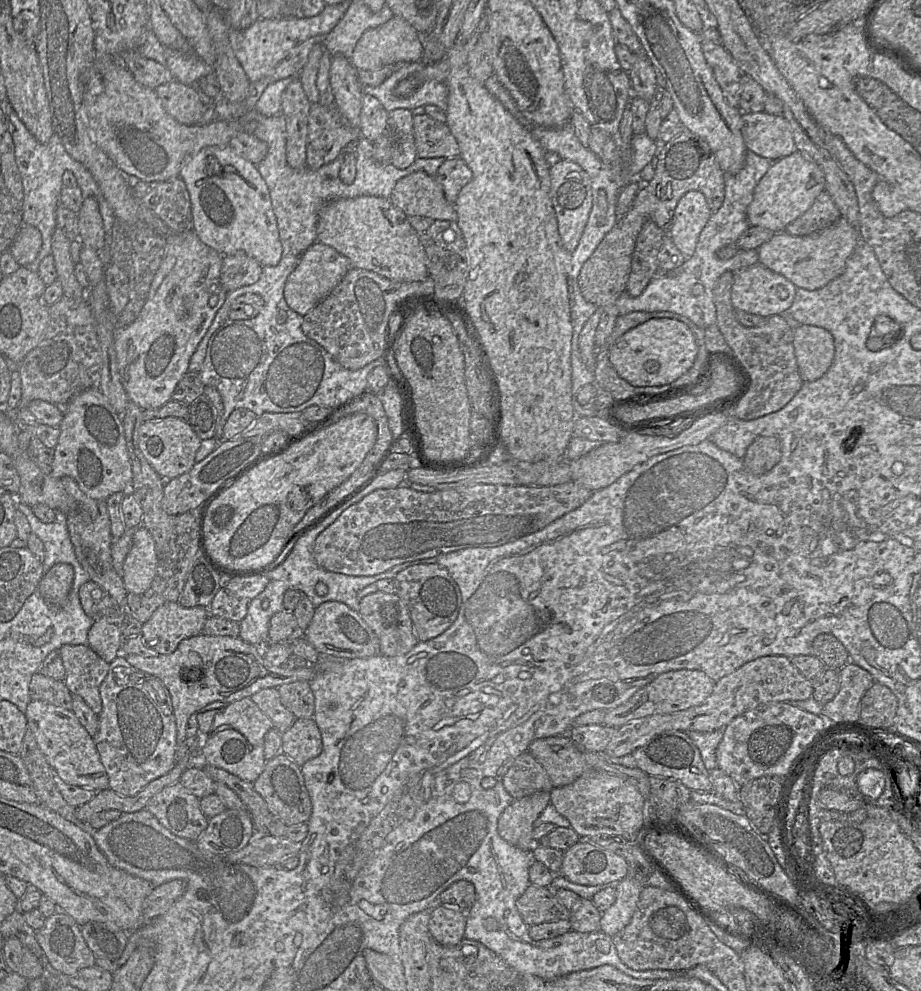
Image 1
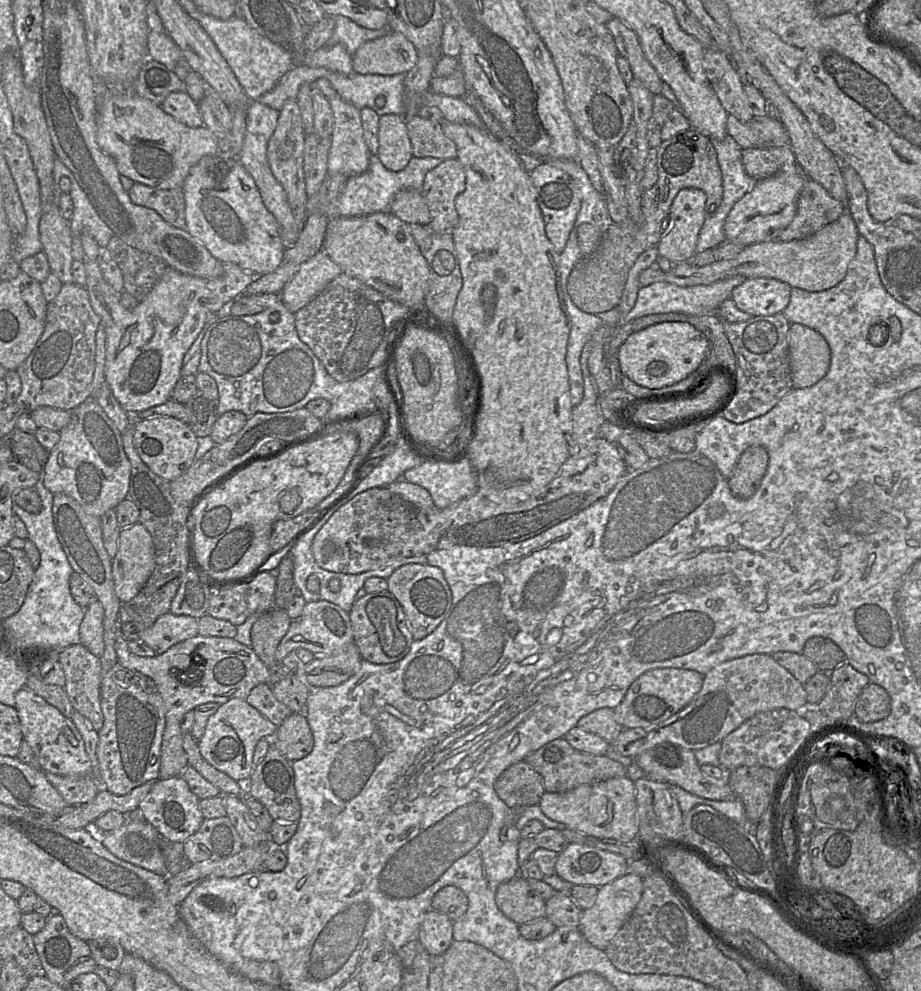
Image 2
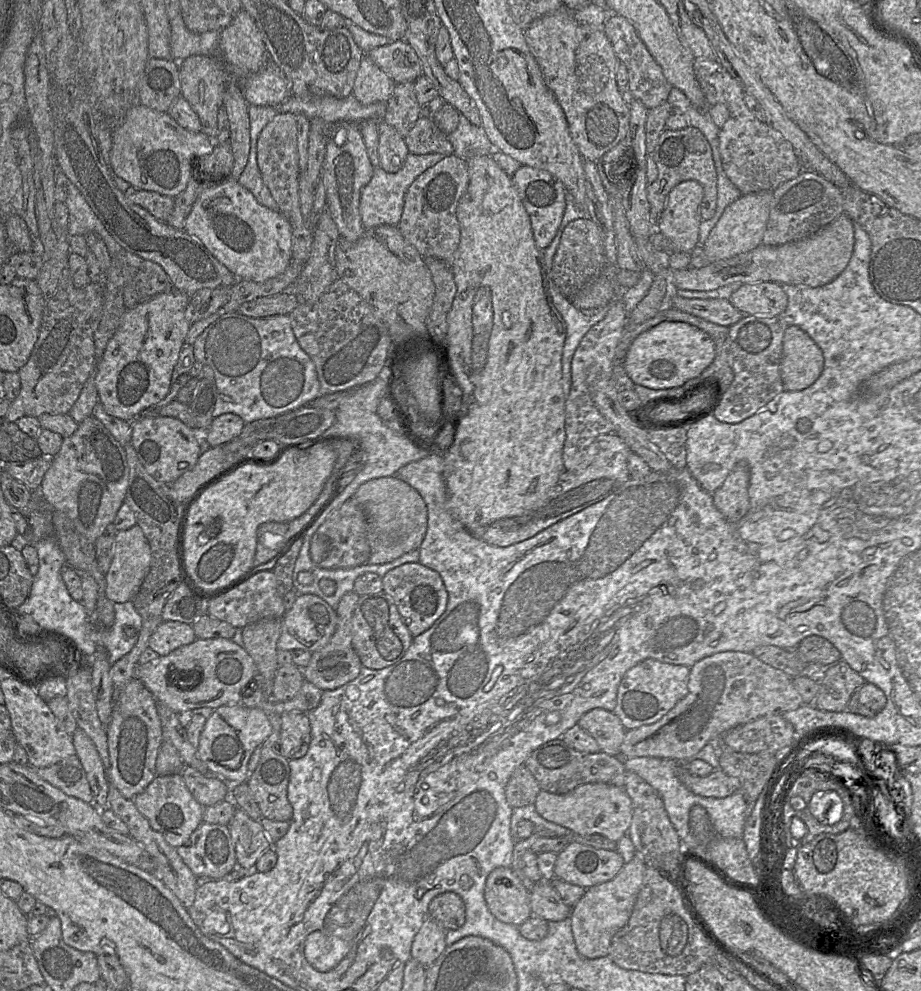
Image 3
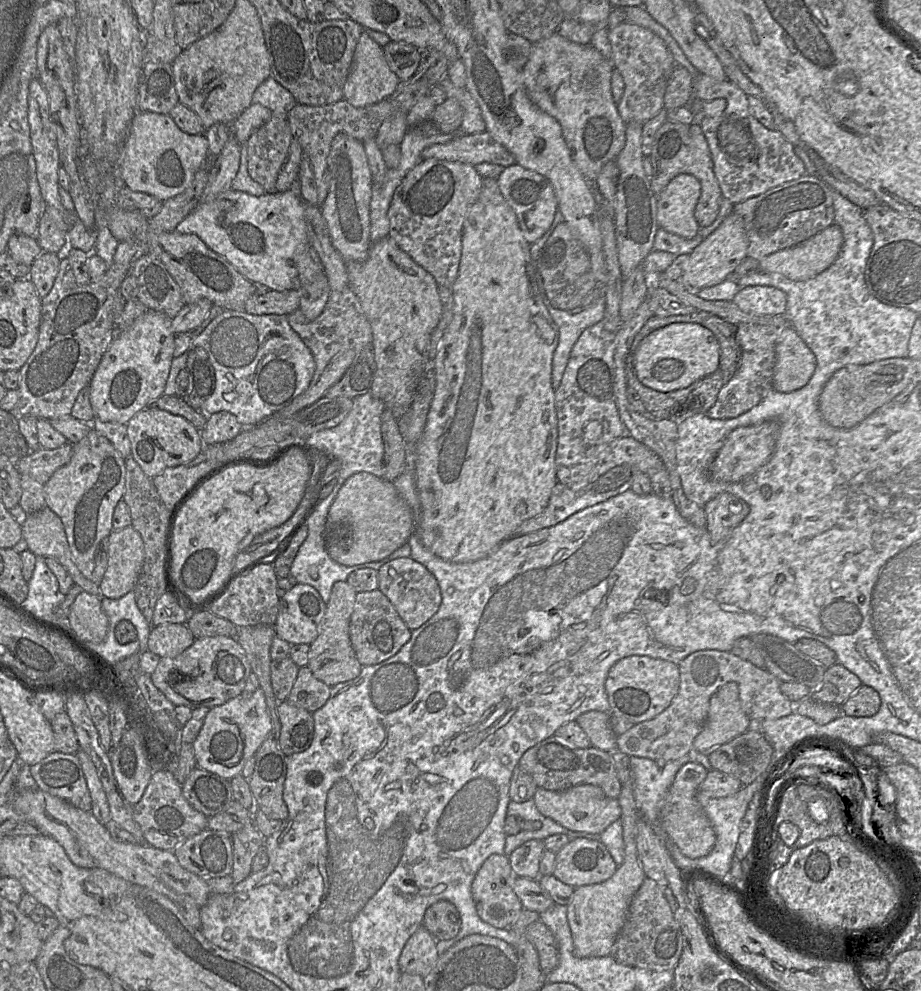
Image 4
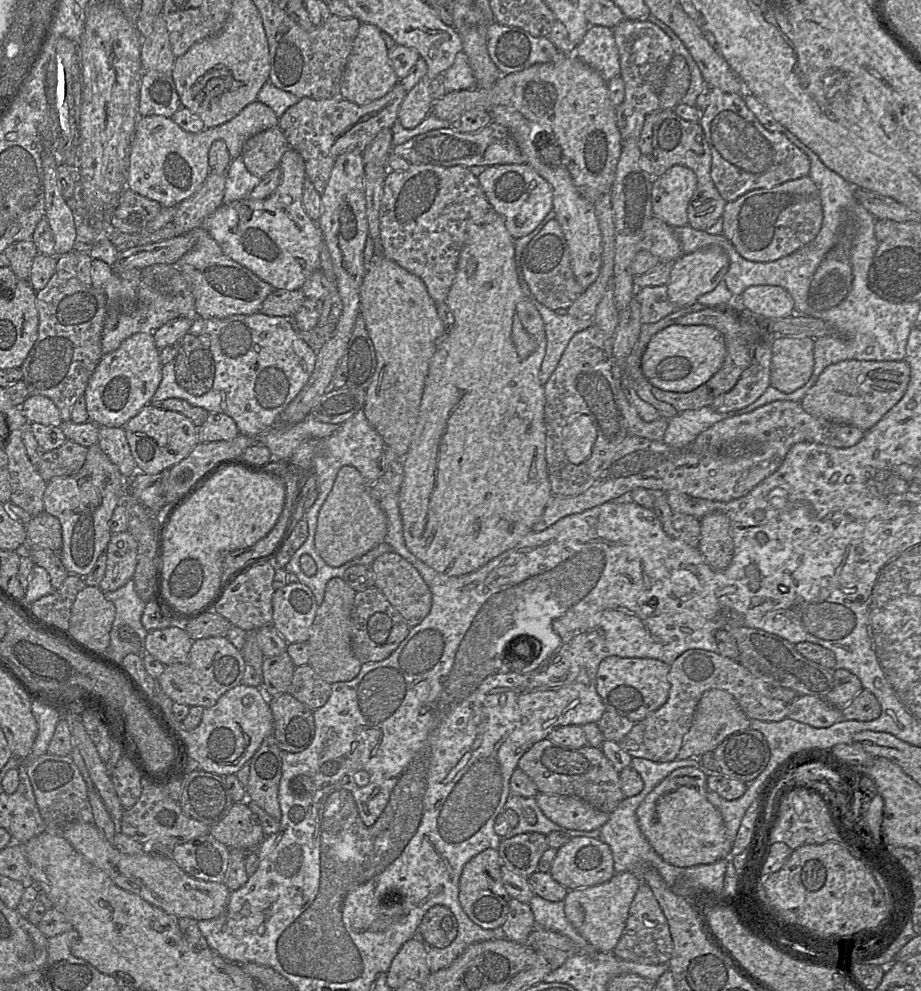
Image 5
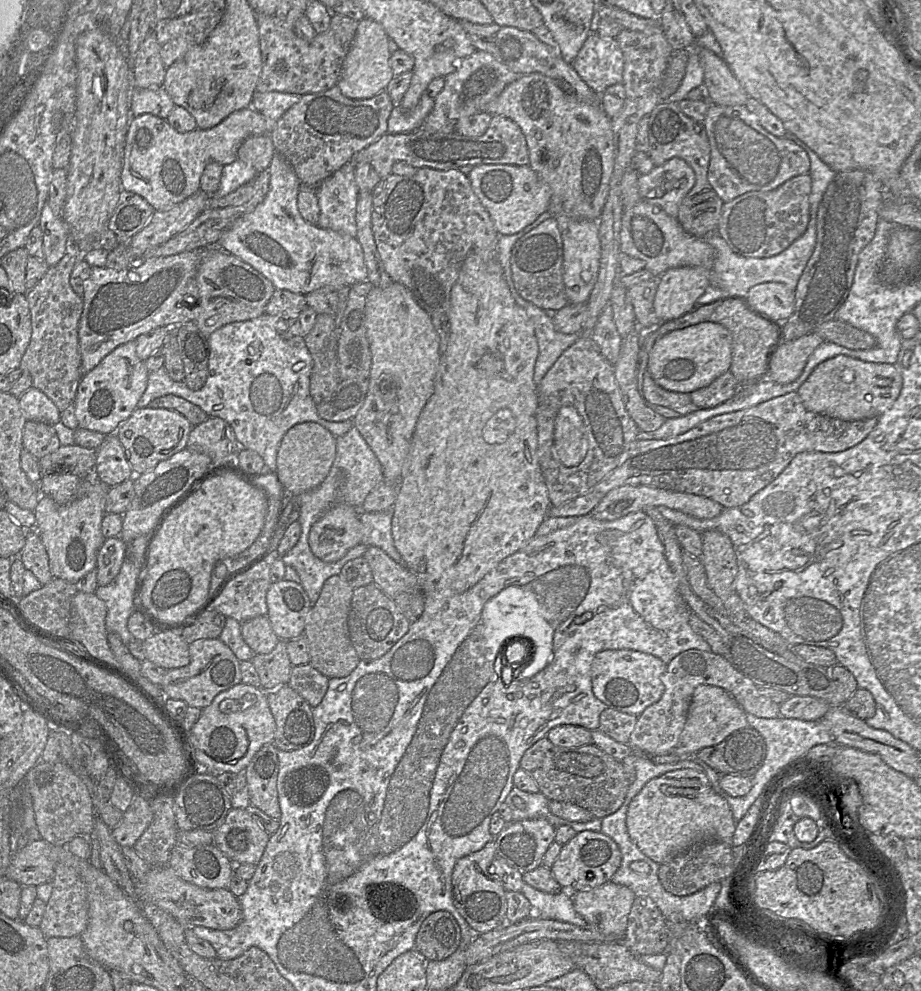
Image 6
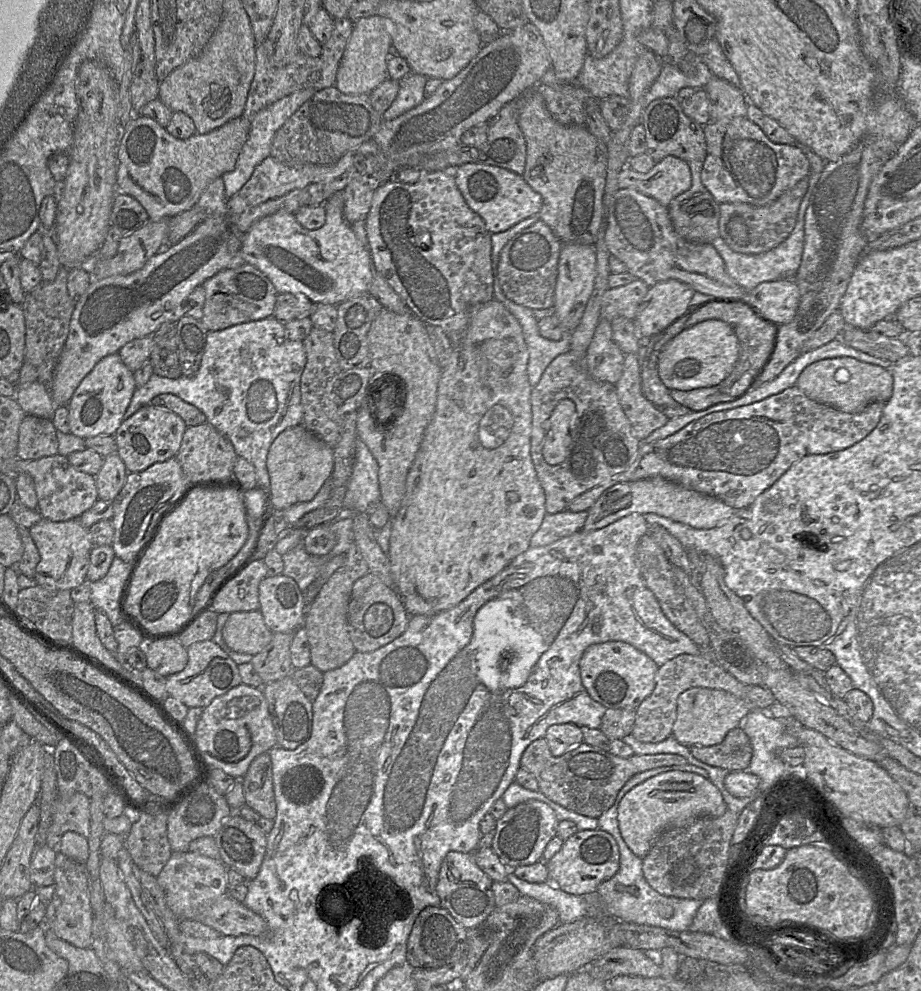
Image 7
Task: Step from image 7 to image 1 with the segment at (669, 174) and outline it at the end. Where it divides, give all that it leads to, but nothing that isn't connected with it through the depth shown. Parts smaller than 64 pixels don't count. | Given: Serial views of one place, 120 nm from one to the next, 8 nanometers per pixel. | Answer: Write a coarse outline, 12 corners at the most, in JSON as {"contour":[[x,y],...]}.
{"contour":[[700,191],[679,200],[668,234],[694,254],[711,215]]}

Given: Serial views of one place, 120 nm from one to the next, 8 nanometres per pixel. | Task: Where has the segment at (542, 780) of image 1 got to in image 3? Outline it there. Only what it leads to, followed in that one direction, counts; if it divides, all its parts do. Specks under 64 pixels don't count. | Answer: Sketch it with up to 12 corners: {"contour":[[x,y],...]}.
{"contour":[[520,765],[506,787],[512,808],[534,804],[541,788]]}

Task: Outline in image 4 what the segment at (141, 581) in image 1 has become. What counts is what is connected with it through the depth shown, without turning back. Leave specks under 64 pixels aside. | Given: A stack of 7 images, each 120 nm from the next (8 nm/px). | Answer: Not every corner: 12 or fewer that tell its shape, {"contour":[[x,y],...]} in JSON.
{"contour":[[132,525],[113,530],[98,587],[118,599],[136,586],[144,544]]}

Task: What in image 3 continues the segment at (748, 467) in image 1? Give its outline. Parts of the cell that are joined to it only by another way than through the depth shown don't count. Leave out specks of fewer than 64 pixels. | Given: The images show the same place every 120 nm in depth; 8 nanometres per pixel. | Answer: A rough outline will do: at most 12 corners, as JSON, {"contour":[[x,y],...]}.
{"contour":[[738,462],[712,493],[723,517],[738,522],[749,510],[750,472]]}

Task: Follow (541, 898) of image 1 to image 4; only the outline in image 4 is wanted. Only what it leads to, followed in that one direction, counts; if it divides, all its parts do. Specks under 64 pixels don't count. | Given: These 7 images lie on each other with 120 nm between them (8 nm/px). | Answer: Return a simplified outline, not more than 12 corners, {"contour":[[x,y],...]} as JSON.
{"contour":[[492,854],[472,881],[477,914],[502,929],[523,905],[505,854]]}

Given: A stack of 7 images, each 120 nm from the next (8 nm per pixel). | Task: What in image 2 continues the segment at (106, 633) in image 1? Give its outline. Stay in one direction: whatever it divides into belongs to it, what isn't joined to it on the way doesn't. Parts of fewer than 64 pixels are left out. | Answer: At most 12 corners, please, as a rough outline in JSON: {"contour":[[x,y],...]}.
{"contour":[[99,601],[85,609],[81,644],[98,658],[105,649],[104,609]]}

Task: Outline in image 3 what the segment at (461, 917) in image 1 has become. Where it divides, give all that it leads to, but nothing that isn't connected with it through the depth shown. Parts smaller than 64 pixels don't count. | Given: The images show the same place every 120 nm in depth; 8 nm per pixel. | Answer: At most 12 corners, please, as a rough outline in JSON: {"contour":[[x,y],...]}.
{"contour":[[427,917],[411,958],[430,966],[447,947],[442,926]]}

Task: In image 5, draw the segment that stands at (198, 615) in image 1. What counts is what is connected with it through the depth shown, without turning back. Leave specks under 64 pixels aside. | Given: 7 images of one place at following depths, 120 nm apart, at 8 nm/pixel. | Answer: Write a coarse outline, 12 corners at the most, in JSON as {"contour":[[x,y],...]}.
{"contour":[[170,626],[148,631],[145,649],[167,666],[185,663],[193,642]]}

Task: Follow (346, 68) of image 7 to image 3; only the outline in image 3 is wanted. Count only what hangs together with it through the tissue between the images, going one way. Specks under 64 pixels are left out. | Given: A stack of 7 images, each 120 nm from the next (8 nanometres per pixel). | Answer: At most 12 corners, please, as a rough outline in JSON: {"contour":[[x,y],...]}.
{"contour":[[364,54],[351,94],[387,102],[396,83]]}

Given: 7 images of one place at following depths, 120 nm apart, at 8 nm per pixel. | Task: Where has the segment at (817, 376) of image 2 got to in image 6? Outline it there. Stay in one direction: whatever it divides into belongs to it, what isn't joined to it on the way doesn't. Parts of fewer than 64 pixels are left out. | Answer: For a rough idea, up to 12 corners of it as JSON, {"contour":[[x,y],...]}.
{"contour":[[812,332],[770,352],[766,377],[796,380],[824,341]]}

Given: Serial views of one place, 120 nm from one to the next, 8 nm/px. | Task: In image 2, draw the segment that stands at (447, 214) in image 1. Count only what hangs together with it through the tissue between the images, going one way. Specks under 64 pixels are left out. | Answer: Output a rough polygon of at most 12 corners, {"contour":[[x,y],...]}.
{"contour":[[399,190],[390,211],[407,224],[428,225],[419,190]]}

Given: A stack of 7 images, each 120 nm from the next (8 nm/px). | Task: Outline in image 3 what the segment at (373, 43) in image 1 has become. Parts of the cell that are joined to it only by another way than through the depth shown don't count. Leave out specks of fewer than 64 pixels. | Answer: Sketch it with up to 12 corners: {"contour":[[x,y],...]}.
{"contour":[[404,39],[365,52],[395,83],[414,82],[421,62]]}

